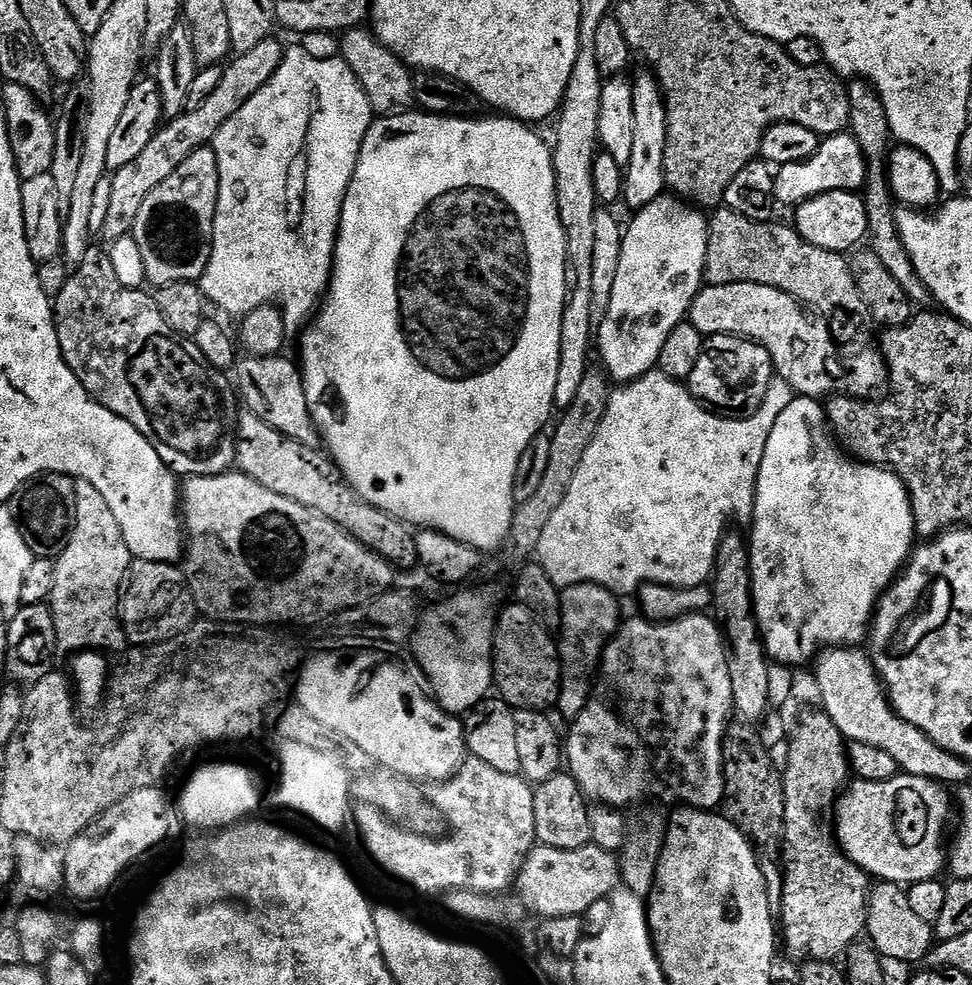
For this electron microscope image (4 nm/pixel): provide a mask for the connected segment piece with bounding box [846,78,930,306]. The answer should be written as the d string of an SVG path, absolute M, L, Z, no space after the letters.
M852 78L847 81L846 87L848 89L848 101L850 102L848 128L851 136L858 142L864 160L868 164L868 176L864 179L862 199L866 206L867 239L870 241L870 250L874 254L878 254L882 266L886 266L886 270L890 270L891 276L898 281L898 286L902 286L902 290L906 290L906 294L912 299L913 305L927 305L924 303L930 300L928 287L918 276L918 270L914 268L914 262L898 232L897 205L894 203L892 185L887 174L894 141L890 122L886 118L886 106L882 106L882 98L876 87L872 85L871 80Z

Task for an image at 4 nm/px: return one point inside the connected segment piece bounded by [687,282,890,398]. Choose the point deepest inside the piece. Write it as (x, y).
(801, 343)

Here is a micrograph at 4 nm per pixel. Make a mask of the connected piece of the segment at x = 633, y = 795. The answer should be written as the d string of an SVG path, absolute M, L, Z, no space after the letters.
M692 612L686 616L680 616L675 620L655 620L645 618L643 615L637 614L633 620L625 619L621 623L620 629L616 632L615 636L609 640L608 645L604 647L604 659L600 661L600 667L598 669L598 675L594 680L594 687L592 690L592 695L589 696L586 706L582 710L582 714L578 714L578 718L571 721L570 727L572 728L568 732L568 737L562 740L562 760L566 765L567 775L570 777L575 789L584 798L585 801L591 802L596 806L607 806L612 810L624 810L627 809L627 804L639 805L641 802L639 800L644 800L649 796L649 801L660 802L656 800L665 800L668 804L676 804L672 806L687 806L690 808L703 808L705 810L716 810L719 809L719 804L724 800L724 792L726 796L726 744L724 748L724 735L728 732L728 723L731 722L732 716L734 717L734 709L736 707L736 695L734 694L734 688L736 686L736 677L734 675L734 665L730 659L730 649L728 647L728 642L724 634L724 629L715 619L711 620L710 615L704 612Z

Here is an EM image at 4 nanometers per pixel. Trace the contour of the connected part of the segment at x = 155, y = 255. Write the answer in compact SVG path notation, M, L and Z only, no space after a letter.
M203 146L189 154L168 178L162 178L162 182L146 194L138 209L138 218L132 223L131 234L142 254L147 279L153 280L153 285L199 281L204 275L212 253L219 185L215 147Z

